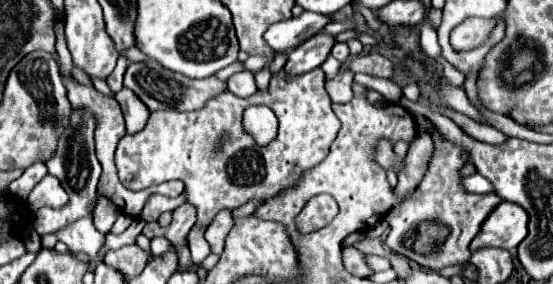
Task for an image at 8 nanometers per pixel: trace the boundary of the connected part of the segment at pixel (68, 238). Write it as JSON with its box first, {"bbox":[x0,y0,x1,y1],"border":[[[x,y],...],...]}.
{"bbox":[41,217,103,261],"border":[[[85,217],[75,221],[73,225],[65,227],[59,233],[53,233],[41,236],[42,245],[45,248],[54,248],[56,242],[63,241],[69,245],[71,251],[83,251],[91,257],[91,261],[97,257],[101,245],[103,245],[103,233],[99,233],[93,227],[93,219]]]}

